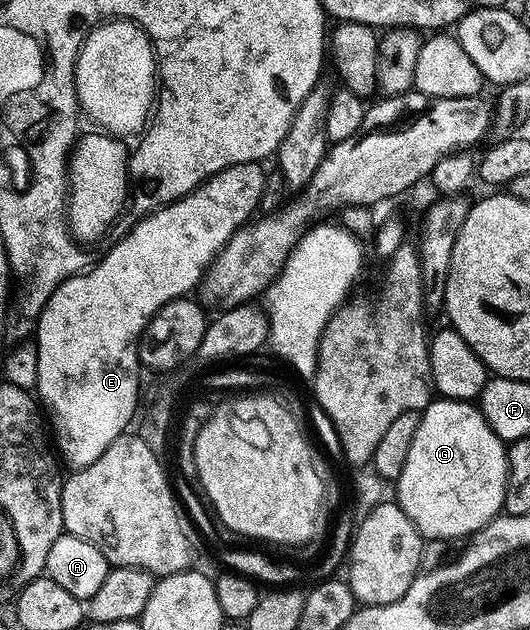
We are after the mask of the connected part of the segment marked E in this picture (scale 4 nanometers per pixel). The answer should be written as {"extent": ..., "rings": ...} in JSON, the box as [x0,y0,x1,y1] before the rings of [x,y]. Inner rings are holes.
{"extent":[37,162,267,469],"rings":[[[259,162],[229,166],[225,170],[218,172],[217,175],[210,176],[209,179],[204,180],[189,195],[182,196],[180,200],[172,200],[154,209],[150,214],[144,215],[143,219],[134,221],[126,229],[128,232],[100,258],[99,264],[92,263],[90,267],[80,272],[79,275],[71,276],[64,284],[57,286],[57,290],[43,307],[43,312],[39,315],[37,321],[37,337],[39,336],[39,340],[37,339],[37,347],[39,349],[39,357],[37,358],[37,378],[39,379],[37,396],[41,401],[42,407],[46,411],[48,408],[55,415],[55,432],[59,435],[57,452],[61,457],[62,463],[66,467],[68,464],[68,469],[84,468],[93,462],[97,462],[97,458],[101,458],[101,454],[105,454],[105,450],[109,450],[111,443],[128,431],[127,422],[135,410],[135,403],[139,400],[139,372],[141,373],[141,365],[139,363],[139,350],[136,341],[142,337],[143,331],[147,328],[147,321],[151,317],[156,316],[170,300],[178,300],[194,293],[191,291],[198,284],[201,284],[201,281],[206,277],[207,269],[211,267],[211,263],[215,260],[217,253],[227,245],[229,238],[238,228],[242,228],[244,224],[248,223],[256,215],[259,199],[267,181],[263,167],[264,165]]]}

